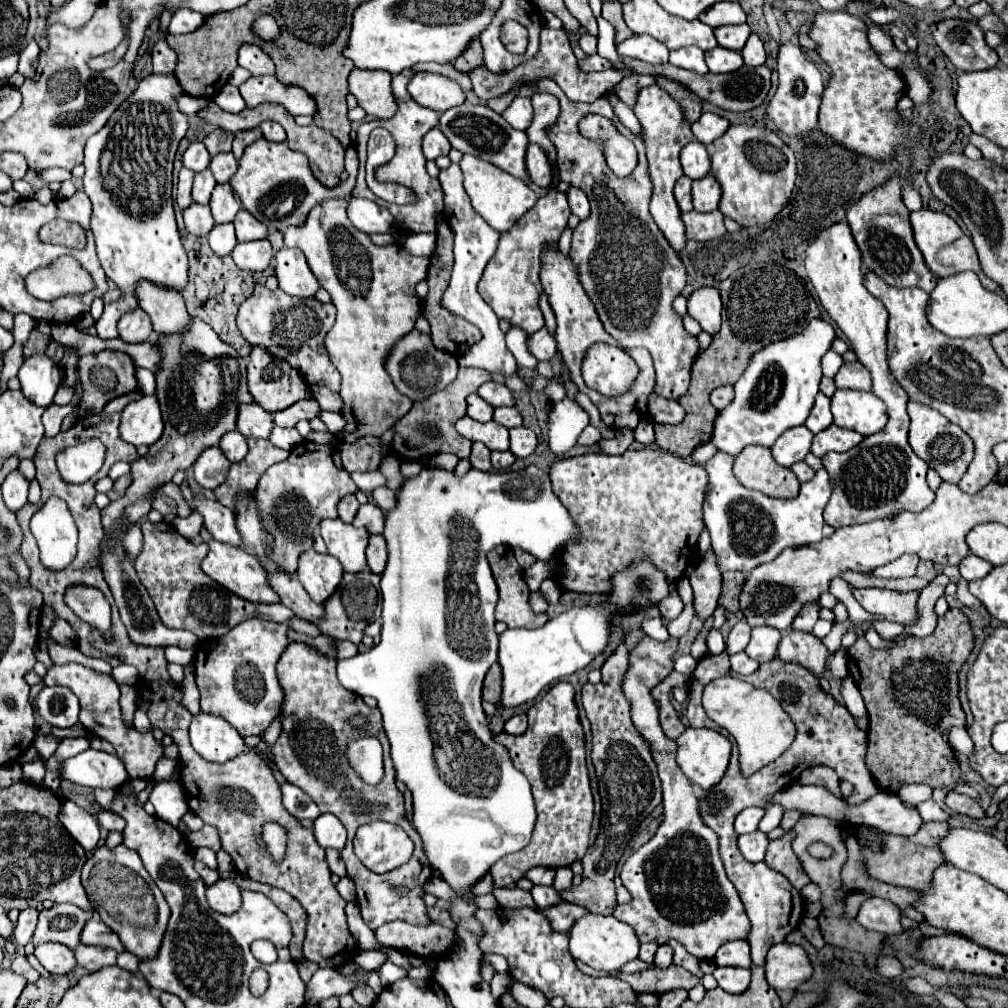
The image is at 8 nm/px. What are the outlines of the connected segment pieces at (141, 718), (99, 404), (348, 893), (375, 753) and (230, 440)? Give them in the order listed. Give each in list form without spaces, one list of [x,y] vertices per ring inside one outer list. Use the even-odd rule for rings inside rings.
[[[138,706],[136,712],[134,712],[134,726],[138,730],[142,730],[142,732],[148,732],[152,728],[150,722],[148,722],[148,714],[146,714],[146,710],[142,706]]]
[[[102,350],[98,354],[86,354],[80,358],[78,362],[78,372],[80,372],[80,380],[82,380],[82,388],[84,394],[80,398],[78,404],[78,414],[80,416],[88,416],[88,414],[98,414],[102,412],[102,408],[112,400],[118,398],[122,394],[130,394],[138,390],[138,380],[136,380],[136,366],[132,362],[132,358],[124,352],[118,350]]]
[[[346,876],[346,878],[342,878],[340,882],[336,885],[339,887],[339,893],[343,898],[346,898],[348,902],[350,900],[356,900],[356,890],[354,890],[354,882]]]
[[[374,736],[350,740],[346,746],[346,754],[348,764],[366,784],[378,784],[382,780],[382,746]]]
[[[232,430],[222,436],[220,450],[230,462],[240,462],[248,454],[248,444],[246,444],[246,438],[238,434],[238,430]]]

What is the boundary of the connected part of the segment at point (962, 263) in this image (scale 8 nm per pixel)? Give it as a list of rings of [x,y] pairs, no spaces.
[[[916,210],[916,212],[910,214],[910,220],[912,220],[916,244],[922,250],[924,260],[926,260],[928,268],[932,270],[932,274],[936,274],[936,276],[942,278],[942,276],[952,276],[952,274],[958,274],[958,272],[972,270],[972,272],[978,274],[978,278],[980,278],[980,282],[982,282],[984,288],[988,288],[992,292],[998,288],[998,284],[994,280],[990,280],[982,272],[980,262],[978,262],[978,256],[976,256],[976,248],[974,248],[970,236],[966,236],[962,232],[962,228],[948,214],[934,212],[934,210]]]

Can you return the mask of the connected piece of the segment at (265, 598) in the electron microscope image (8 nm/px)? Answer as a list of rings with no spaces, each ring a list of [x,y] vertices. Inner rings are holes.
[[[210,540],[208,546],[210,546],[210,552],[202,562],[202,570],[212,580],[216,580],[220,586],[230,590],[232,594],[236,594],[240,598],[246,598],[248,602],[260,602],[260,604],[276,604],[276,602],[280,602],[278,594],[268,584],[268,572],[264,570],[264,566],[260,564],[260,560],[256,556],[246,554],[244,548],[218,544],[214,540]]]

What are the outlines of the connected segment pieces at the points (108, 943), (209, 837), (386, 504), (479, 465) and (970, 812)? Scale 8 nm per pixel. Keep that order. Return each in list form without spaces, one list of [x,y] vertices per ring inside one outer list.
[[[94,914],[94,918],[86,924],[86,930],[82,930],[82,944],[88,946],[102,946],[102,948],[112,948],[116,952],[124,952],[126,948],[122,946],[118,934],[110,930],[100,918]]]
[[[204,826],[202,830],[198,830],[198,832],[186,832],[184,834],[186,836],[186,842],[188,842],[188,846],[194,850],[196,846],[208,846],[208,848],[212,848],[212,850],[220,850],[222,846],[220,846],[220,836],[218,836],[218,830],[214,828],[214,826]]]
[[[386,486],[376,488],[376,490],[372,492],[372,498],[374,498],[374,502],[376,502],[378,506],[382,506],[382,510],[390,510],[390,508],[394,508],[394,504],[396,504],[396,494],[394,494],[390,488],[386,488]]]
[[[474,442],[474,444],[472,444],[470,462],[472,462],[472,468],[488,472],[488,470],[492,468],[492,466],[490,466],[490,450],[488,450],[482,442]]]
[[[948,792],[946,796],[946,806],[958,814],[966,814],[970,818],[982,818],[984,816],[984,810],[980,808],[980,804],[968,796],[962,796],[958,792]]]

